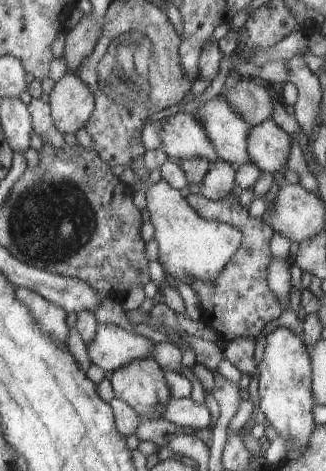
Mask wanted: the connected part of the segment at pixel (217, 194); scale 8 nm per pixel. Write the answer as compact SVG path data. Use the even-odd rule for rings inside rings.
M215 160L211 163L209 171L201 182L200 193L208 200L217 202L223 199L235 187L235 169L223 160Z

